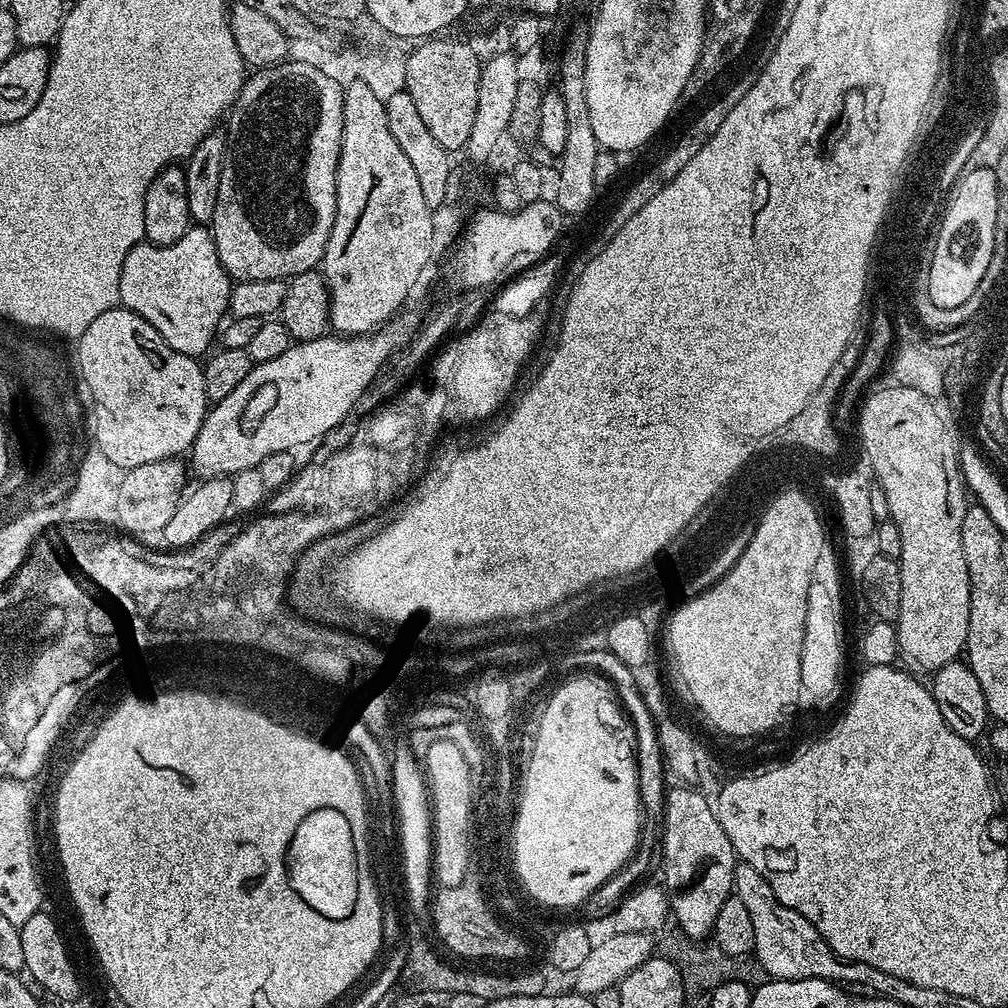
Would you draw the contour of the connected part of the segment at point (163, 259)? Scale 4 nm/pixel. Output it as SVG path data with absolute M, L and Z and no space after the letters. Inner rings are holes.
M192 226L170 246L147 242L134 245L122 262L120 304L146 318L174 350L200 358L212 340L214 344L214 333L229 315L233 283L218 258L211 231Z

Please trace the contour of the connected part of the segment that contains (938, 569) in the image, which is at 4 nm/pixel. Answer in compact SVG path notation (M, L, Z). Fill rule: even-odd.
M882 386L859 405L858 434L860 432L860 444L872 463L871 475L884 492L889 517L895 522L900 539L898 563L902 574L902 594L894 621L899 655L913 660L918 667L925 668L925 673L931 674L964 652L970 624L970 580L966 554L962 554L966 487L957 463L958 448L948 437L949 425L936 420L928 405L918 390L895 391L891 386Z

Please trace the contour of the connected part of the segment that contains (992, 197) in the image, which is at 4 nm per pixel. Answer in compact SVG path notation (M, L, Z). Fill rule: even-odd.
M968 168L961 172L959 179L952 185L951 191L947 193L946 203L942 208L942 215L938 220L938 231L934 236L933 243L933 260L930 262L930 276L929 276L929 297L933 300L936 307L954 307L966 302L969 293L976 285L976 280L980 279L980 273L983 272L984 266L989 263L988 255L992 254L991 244L994 242L995 222L998 215L998 196L999 196L999 178L997 176L997 169L995 168Z

